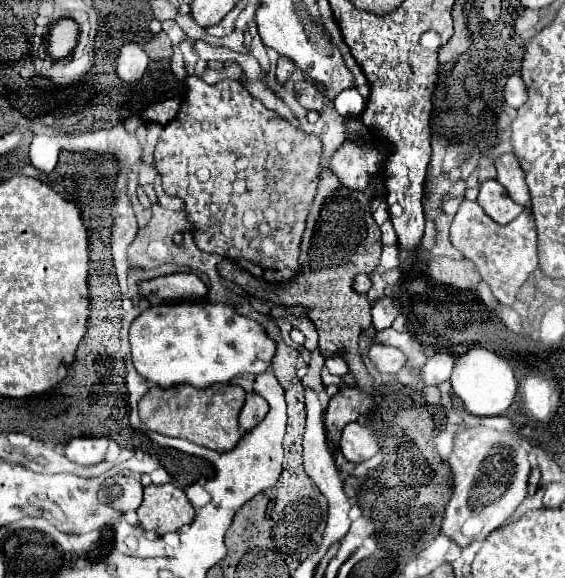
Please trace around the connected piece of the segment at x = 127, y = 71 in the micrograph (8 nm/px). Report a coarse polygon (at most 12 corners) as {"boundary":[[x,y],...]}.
{"boundary":[[126,42],[116,56],[122,82],[136,82],[148,66],[138,42]]}

